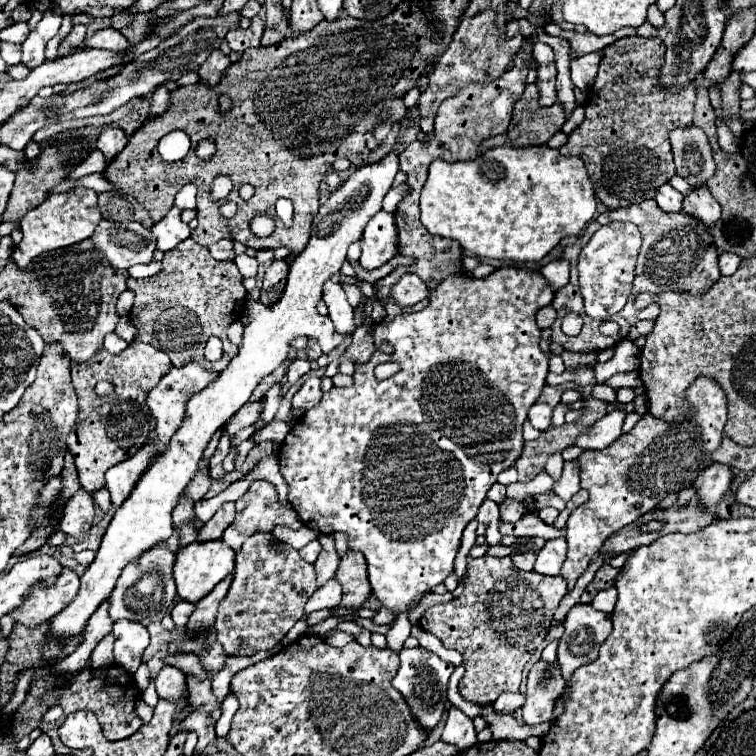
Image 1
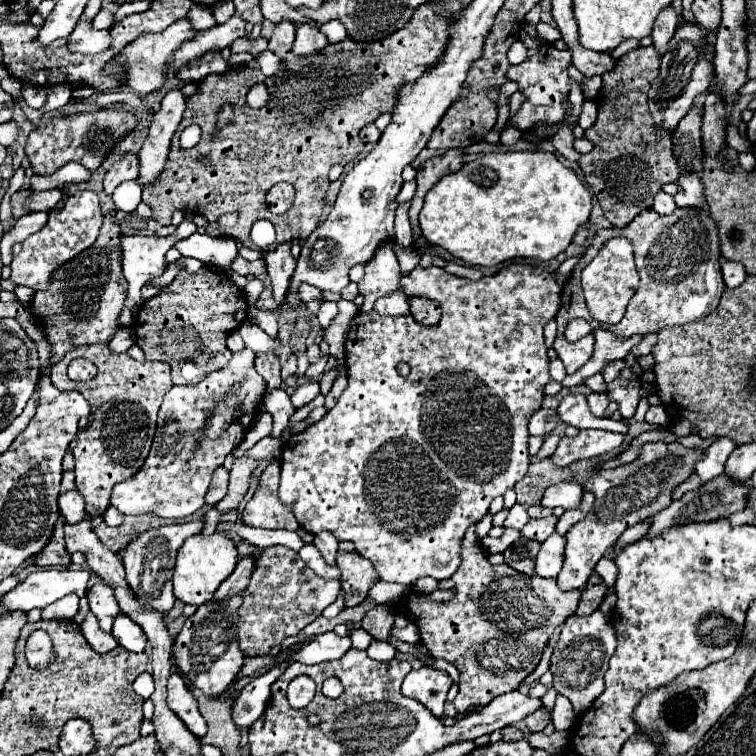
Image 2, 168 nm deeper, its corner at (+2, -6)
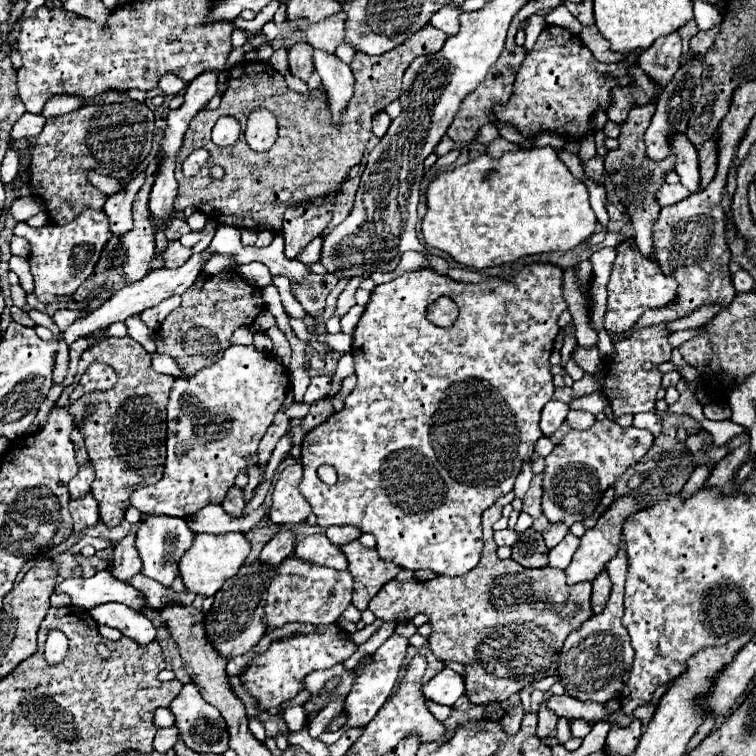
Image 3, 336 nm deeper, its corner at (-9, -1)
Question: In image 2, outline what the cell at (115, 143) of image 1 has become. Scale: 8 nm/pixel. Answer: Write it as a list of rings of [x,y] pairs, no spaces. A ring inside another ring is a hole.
[[[124,153],[108,171],[104,177],[104,191],[112,195],[112,191],[126,179],[136,179],[138,177],[138,155],[134,153]]]

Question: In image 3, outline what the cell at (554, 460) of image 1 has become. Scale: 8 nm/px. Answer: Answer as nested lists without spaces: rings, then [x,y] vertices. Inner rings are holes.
[[[605,418],[603,422],[595,422],[589,430],[571,430],[555,448],[545,457],[545,474],[543,474],[543,514],[551,524],[563,522],[567,528],[571,528],[573,522],[583,522],[587,516],[593,514],[599,500],[603,498],[603,492],[633,464],[637,464],[647,450],[653,446],[655,436],[649,430],[639,430],[635,426],[621,428],[617,422]]]

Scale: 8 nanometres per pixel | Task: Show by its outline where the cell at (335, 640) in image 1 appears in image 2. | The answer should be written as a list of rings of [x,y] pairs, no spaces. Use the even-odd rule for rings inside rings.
[[[334,631],[322,633],[318,637],[314,637],[314,641],[292,651],[290,661],[300,661],[306,665],[314,665],[314,663],[322,663],[322,661],[334,661],[334,659],[340,659],[350,649],[350,645],[352,643],[348,637],[338,637]]]

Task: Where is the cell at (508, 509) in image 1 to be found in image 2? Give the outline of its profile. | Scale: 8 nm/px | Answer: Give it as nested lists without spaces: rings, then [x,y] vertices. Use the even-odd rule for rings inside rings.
[[[516,503],[512,509],[508,509],[508,517],[504,521],[504,527],[514,527],[514,529],[522,529],[526,523],[528,523],[528,513],[526,513],[526,507]]]

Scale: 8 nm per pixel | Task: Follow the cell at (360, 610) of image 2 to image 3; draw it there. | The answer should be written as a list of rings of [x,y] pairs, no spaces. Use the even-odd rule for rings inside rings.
[[[509,492],[483,512],[484,547],[481,562],[471,572],[459,578],[437,576],[435,580],[425,582],[415,578],[405,582],[389,580],[369,602],[369,610],[383,622],[403,622],[411,620],[419,612],[427,614],[429,624],[433,626],[433,634],[429,636],[433,654],[439,660],[461,662],[467,668],[465,696],[469,702],[483,706],[503,702],[525,686],[553,676],[563,642],[573,630],[593,616],[589,582],[567,586],[563,570],[551,566],[529,570],[517,564],[513,558],[497,558],[493,522],[501,518],[503,504],[499,502],[511,502],[513,498],[515,494]],[[541,592],[549,594],[551,608],[535,610],[531,608],[529,598]]]

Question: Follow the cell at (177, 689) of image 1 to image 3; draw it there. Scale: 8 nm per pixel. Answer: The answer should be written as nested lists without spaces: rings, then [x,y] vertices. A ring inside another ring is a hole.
[[[185,684],[181,694],[171,702],[169,710],[175,718],[175,726],[181,734],[181,740],[189,750],[199,754],[223,754],[225,750],[229,750],[229,732],[223,716],[217,712],[215,706],[203,700],[195,684]]]

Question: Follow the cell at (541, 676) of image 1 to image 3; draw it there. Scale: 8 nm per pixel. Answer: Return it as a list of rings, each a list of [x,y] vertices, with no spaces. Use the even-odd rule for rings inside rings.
[[[541,704],[539,712],[539,724],[537,724],[537,738],[547,738],[555,732],[555,726],[557,726],[557,716],[555,712],[551,712],[545,704]]]

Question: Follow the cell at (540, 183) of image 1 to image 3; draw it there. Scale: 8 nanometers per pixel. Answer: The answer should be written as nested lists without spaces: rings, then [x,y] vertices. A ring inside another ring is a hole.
[[[545,146],[507,152],[499,160],[481,154],[455,170],[439,172],[427,188],[427,214],[421,232],[427,246],[449,254],[463,266],[483,270],[531,254],[573,250],[595,232],[595,226],[597,218],[589,204],[587,186],[569,172],[551,146]]]

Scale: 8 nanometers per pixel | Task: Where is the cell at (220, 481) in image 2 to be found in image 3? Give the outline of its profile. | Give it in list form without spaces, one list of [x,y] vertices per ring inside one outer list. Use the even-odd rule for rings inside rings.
[[[233,486],[227,494],[227,500],[221,504],[225,508],[225,512],[229,516],[235,516],[235,518],[241,518],[243,516],[243,510],[245,510],[245,500],[243,500],[243,490]]]

